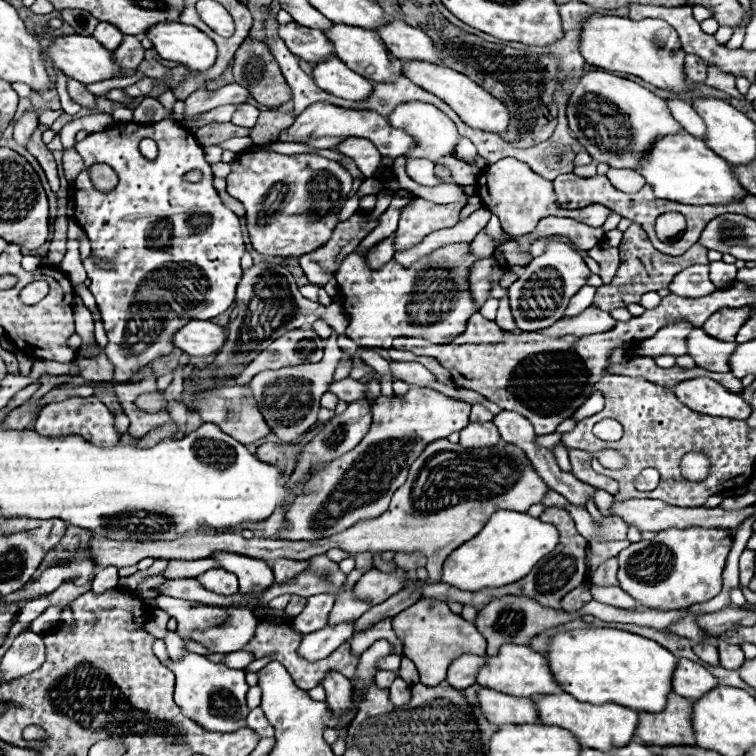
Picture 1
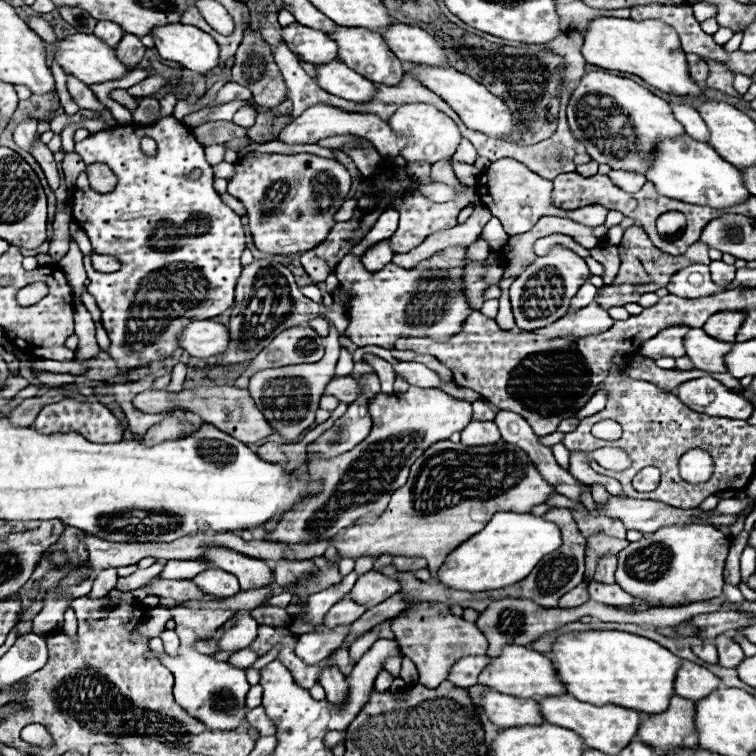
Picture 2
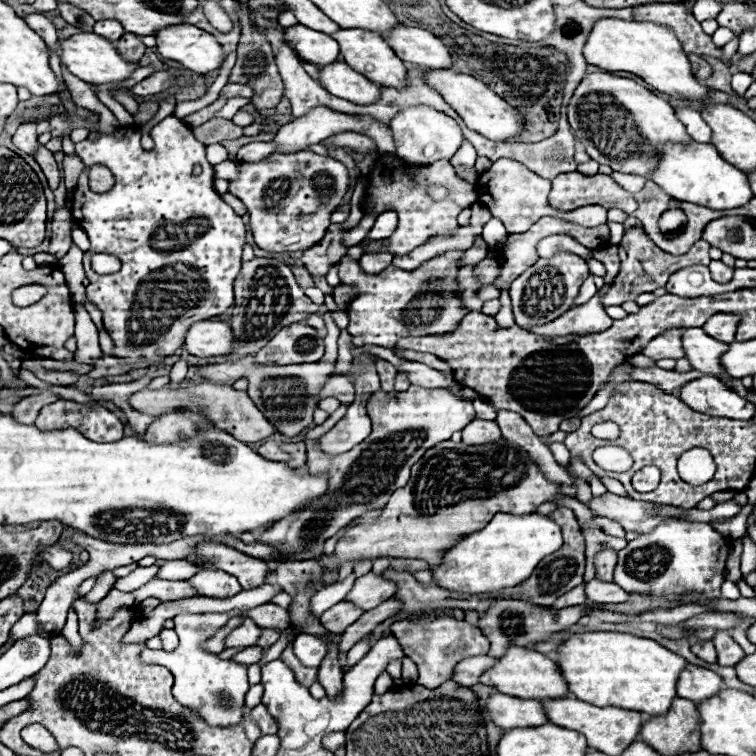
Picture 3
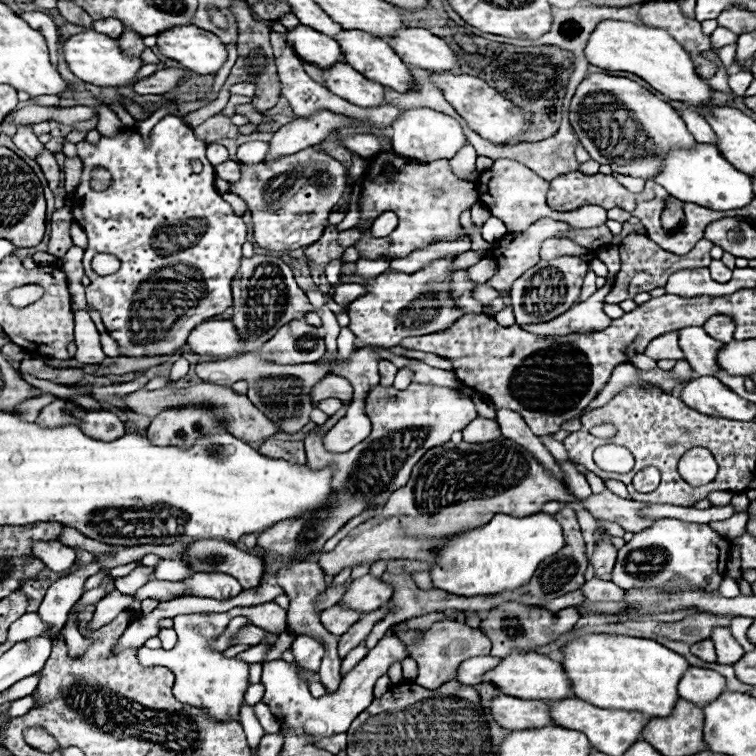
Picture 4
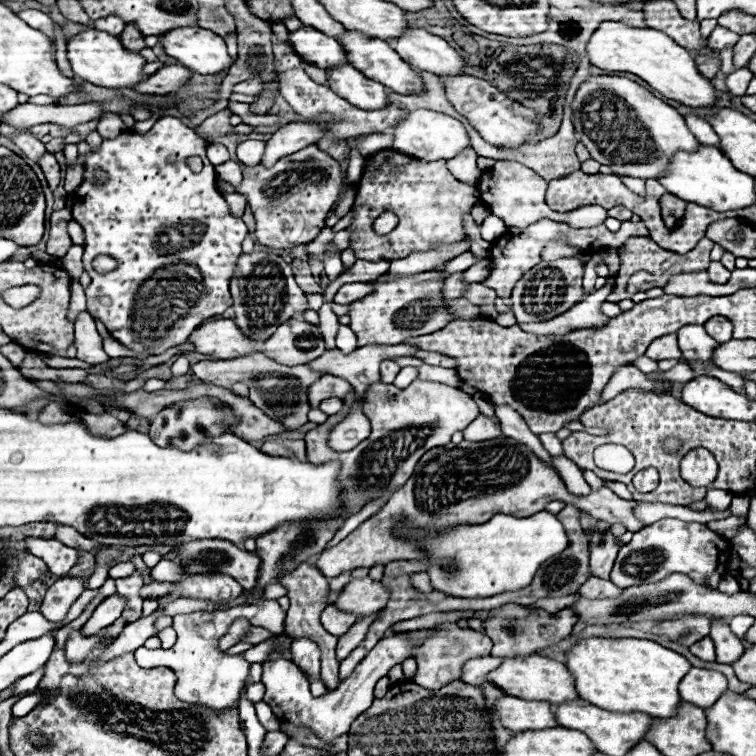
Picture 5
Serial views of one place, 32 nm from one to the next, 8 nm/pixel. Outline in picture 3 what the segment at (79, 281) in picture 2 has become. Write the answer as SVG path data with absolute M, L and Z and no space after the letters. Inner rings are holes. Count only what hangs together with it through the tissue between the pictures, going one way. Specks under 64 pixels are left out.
M72 244L64 258L58 260L58 266L68 280L76 306L84 304L84 284L82 282L84 282L86 274L83 267L83 256L84 252L76 244Z

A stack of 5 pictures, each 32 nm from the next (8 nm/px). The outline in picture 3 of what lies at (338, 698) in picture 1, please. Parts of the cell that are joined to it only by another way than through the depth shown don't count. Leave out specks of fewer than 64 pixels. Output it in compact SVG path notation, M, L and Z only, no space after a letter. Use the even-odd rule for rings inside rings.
M332 646L328 656L322 660L322 666L320 666L320 672L318 672L318 682L324 686L328 698L336 698L344 690L344 684L342 684L344 674L338 666L336 652L338 652L338 648Z

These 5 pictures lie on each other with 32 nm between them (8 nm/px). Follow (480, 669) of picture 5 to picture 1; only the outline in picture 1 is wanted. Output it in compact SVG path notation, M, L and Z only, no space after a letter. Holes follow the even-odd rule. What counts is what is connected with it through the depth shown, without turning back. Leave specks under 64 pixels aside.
M462 654L448 666L446 682L454 686L456 690L464 690L476 682L476 676L480 666L486 662L486 656L474 656L474 654Z

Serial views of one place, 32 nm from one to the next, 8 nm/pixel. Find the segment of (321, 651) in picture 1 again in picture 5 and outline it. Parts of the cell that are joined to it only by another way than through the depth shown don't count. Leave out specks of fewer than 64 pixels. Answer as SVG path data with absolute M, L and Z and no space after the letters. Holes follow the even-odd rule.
M298 638L292 642L290 646L292 652L292 660L296 666L300 666L302 672L310 674L312 678L318 678L320 674L320 648L316 642L312 642L310 638Z

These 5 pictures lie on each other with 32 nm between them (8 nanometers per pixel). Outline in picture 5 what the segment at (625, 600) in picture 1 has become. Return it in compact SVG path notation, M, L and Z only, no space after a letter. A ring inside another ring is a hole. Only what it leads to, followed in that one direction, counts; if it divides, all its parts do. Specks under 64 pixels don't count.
M588 578L582 586L580 586L580 596L584 598L592 598L592 600L600 600L600 598L618 598L622 594L622 590L618 586L614 586L610 580L600 580L600 578Z

